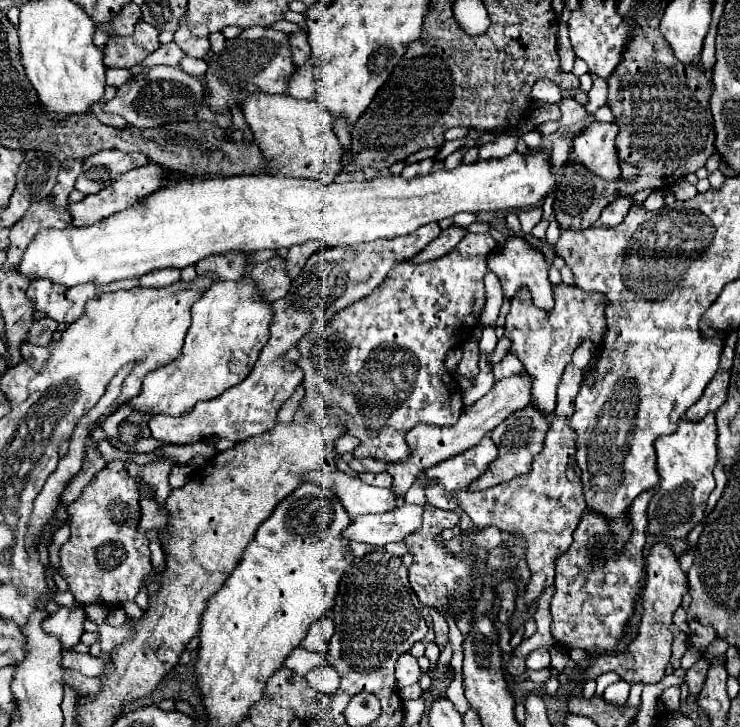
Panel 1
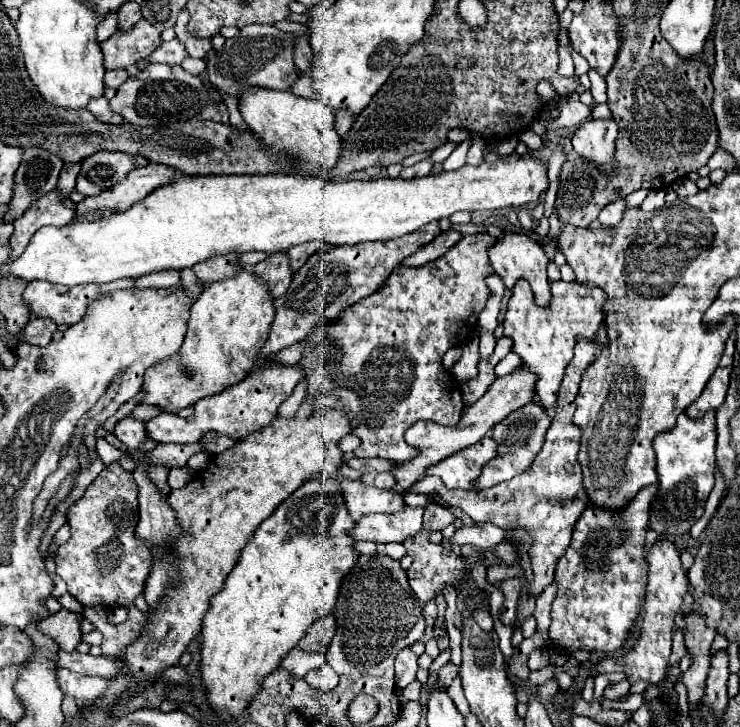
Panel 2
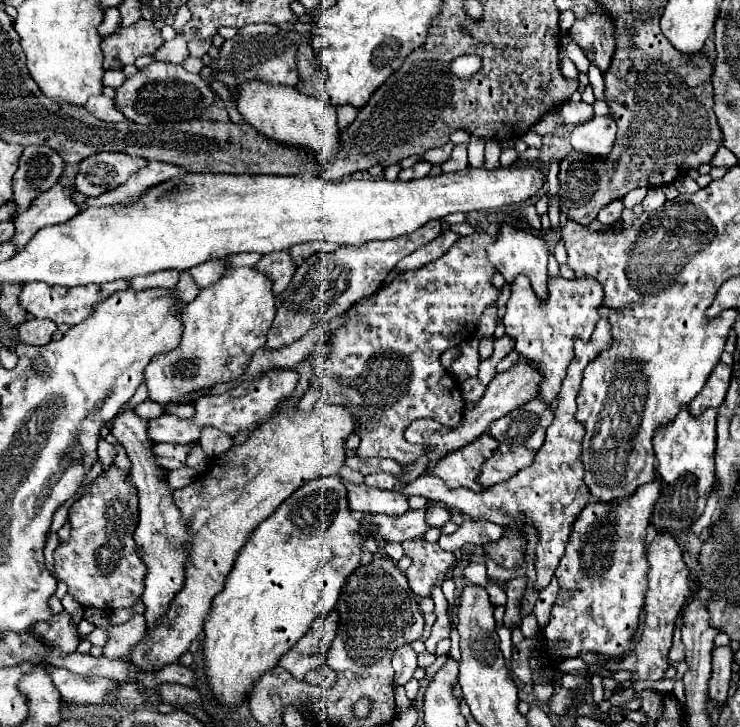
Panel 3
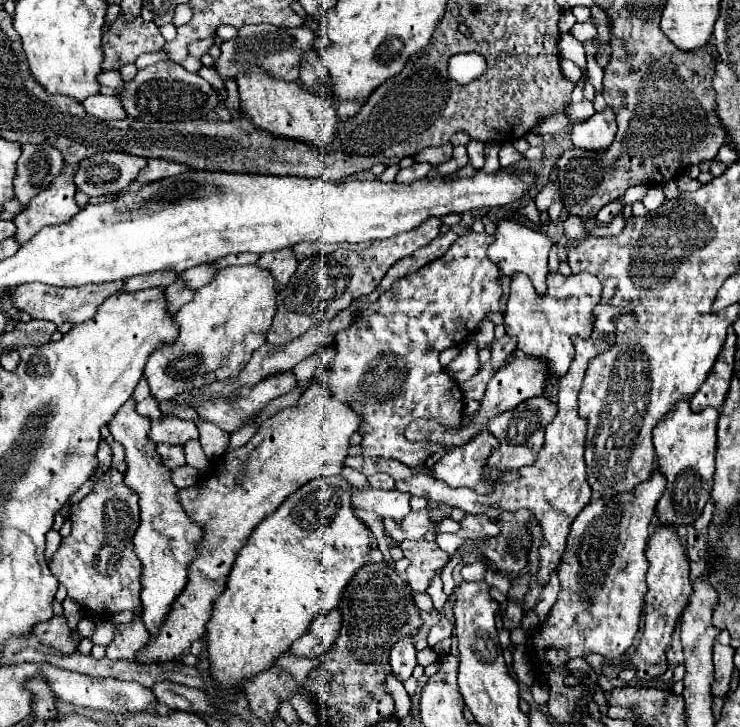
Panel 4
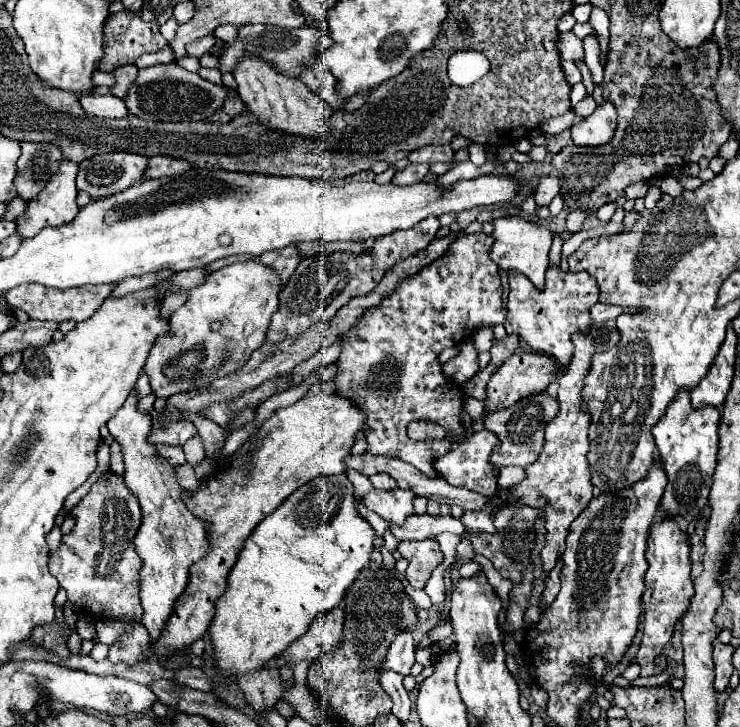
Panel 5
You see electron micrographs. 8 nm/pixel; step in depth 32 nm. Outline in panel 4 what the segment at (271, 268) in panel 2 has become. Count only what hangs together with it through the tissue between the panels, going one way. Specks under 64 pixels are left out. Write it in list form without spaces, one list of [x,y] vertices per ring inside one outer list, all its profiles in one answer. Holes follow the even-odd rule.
[[[284,248],[280,252],[268,252],[264,256],[260,256],[258,264],[266,270],[270,270],[276,280],[278,280],[278,288],[284,288],[290,280],[290,276],[296,272],[296,266],[298,266],[298,260],[292,252],[292,248]]]

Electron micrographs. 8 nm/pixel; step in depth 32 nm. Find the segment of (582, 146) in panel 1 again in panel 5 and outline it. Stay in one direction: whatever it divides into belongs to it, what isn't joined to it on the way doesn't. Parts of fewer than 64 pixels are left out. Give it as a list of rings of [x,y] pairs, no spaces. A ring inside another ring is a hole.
[[[602,102],[596,110],[572,126],[572,140],[578,146],[600,146],[606,144],[616,130],[616,108],[612,102]]]

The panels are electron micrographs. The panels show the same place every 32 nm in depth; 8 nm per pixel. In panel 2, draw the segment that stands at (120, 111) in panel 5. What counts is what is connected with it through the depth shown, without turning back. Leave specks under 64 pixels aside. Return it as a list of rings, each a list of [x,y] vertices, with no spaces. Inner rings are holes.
[[[100,96],[96,100],[90,100],[88,102],[88,110],[102,122],[108,122],[108,124],[120,124],[124,122],[124,118],[118,114],[118,112],[112,112],[112,108],[108,108],[108,98],[106,96]]]

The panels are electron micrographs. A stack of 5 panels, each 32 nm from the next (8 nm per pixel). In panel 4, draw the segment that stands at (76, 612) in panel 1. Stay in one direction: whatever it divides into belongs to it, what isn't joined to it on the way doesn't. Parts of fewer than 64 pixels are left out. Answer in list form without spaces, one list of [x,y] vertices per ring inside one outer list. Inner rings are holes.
[[[54,616],[52,620],[48,620],[48,624],[36,624],[36,628],[32,628],[34,636],[44,642],[46,646],[56,648],[62,656],[72,654],[72,638],[70,638],[70,628],[66,624],[66,618],[58,618]]]

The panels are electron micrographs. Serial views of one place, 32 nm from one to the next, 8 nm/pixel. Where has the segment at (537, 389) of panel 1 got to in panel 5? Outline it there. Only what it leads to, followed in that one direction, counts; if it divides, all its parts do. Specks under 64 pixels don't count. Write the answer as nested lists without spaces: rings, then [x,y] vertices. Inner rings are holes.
[[[550,266],[546,272],[546,286],[538,290],[524,274],[508,272],[510,294],[508,294],[508,318],[504,328],[508,334],[520,334],[522,342],[532,348],[532,352],[546,352],[556,358],[560,366],[566,366],[572,358],[572,334],[588,332],[590,328],[590,308],[598,302],[598,284],[586,272],[564,272],[560,266]]]

